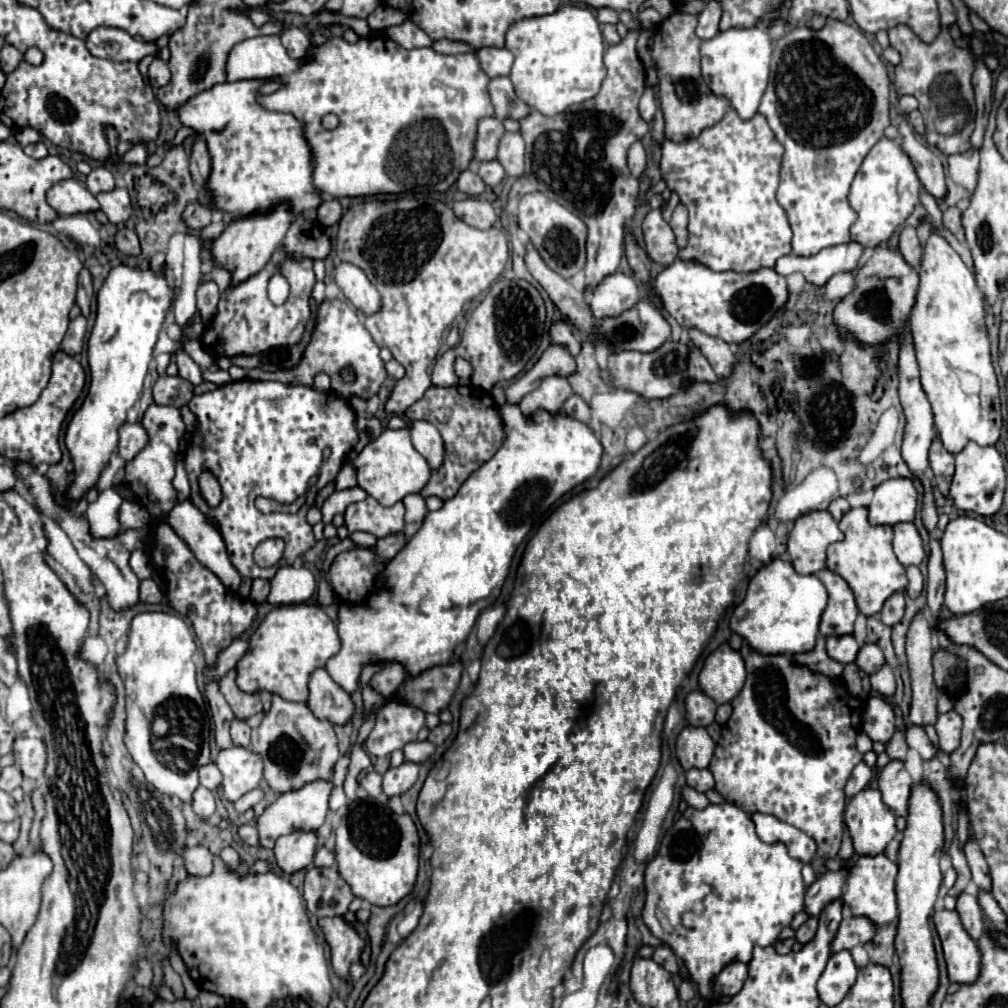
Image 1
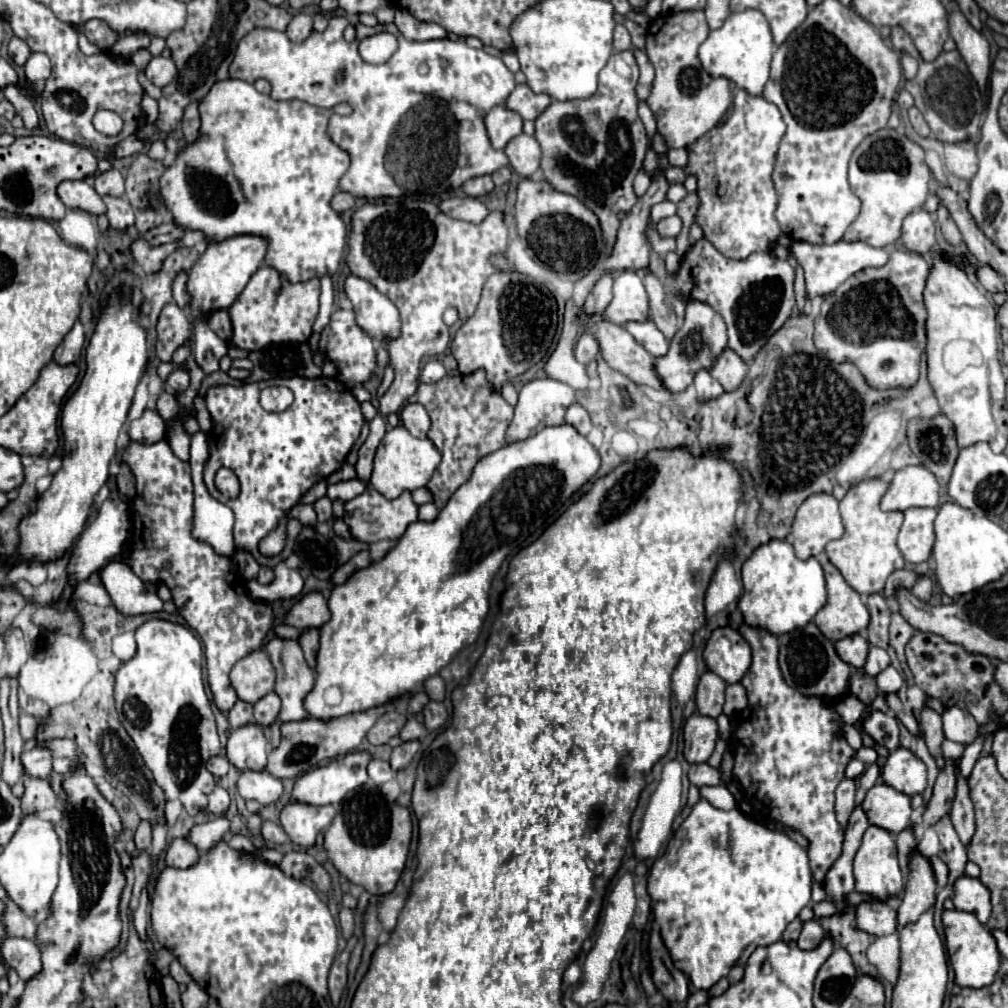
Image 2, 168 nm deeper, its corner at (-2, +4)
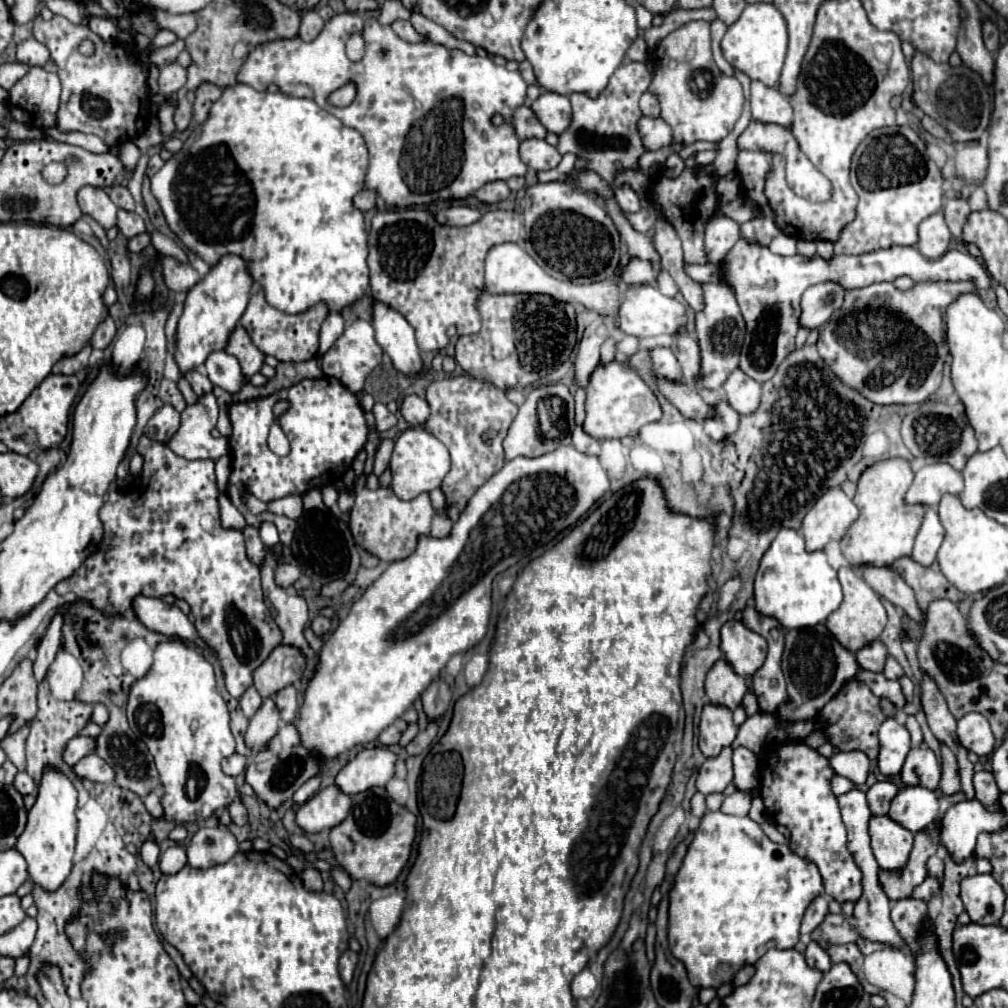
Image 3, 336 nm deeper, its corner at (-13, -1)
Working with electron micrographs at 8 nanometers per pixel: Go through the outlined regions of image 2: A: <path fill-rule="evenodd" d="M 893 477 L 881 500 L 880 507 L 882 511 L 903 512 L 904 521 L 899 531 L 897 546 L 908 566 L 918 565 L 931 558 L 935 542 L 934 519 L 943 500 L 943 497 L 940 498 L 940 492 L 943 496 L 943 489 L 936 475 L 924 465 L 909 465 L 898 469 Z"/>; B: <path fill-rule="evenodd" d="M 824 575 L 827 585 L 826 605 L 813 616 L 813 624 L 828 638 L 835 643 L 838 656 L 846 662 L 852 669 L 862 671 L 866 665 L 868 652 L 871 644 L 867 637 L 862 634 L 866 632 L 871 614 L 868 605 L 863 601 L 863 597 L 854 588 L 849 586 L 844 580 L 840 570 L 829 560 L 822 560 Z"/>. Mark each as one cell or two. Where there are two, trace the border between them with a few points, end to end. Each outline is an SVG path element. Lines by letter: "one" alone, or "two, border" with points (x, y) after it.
A: two, border (937, 508), (913, 506), (908, 507), (903, 512)
B: two, border (861, 633), (852, 633), (834, 642)

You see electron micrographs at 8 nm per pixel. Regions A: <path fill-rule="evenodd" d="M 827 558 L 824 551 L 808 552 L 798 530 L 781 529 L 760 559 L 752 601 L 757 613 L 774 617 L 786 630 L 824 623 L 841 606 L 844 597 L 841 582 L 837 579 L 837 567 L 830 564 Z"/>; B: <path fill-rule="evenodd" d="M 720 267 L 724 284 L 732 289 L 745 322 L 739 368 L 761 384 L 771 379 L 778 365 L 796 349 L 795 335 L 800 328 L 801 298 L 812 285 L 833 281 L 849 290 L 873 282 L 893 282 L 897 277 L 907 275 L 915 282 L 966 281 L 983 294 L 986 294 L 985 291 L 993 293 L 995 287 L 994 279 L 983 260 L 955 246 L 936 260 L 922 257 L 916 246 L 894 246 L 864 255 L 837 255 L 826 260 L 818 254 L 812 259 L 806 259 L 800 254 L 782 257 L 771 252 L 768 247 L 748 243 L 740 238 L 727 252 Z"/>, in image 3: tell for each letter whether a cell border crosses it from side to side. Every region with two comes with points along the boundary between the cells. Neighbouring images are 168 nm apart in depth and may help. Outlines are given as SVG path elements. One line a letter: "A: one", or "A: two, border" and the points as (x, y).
A: one
B: one

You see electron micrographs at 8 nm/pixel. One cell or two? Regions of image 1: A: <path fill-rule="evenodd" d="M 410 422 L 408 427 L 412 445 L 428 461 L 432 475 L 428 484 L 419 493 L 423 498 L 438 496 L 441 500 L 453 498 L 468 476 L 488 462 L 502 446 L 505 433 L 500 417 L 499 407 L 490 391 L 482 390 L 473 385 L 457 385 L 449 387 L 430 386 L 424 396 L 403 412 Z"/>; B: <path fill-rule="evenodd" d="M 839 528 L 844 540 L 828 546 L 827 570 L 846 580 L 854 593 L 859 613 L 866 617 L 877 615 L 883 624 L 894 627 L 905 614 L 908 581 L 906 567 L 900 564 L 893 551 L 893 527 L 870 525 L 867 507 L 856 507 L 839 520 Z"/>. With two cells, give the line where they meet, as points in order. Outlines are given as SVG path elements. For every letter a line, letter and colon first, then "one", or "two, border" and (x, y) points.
A: two, border (410, 422), (417, 419), (429, 421), (442, 438), (444, 459), (432, 471)
B: two, border (904, 593), (901, 591), (894, 592), (885, 601), (877, 615)

